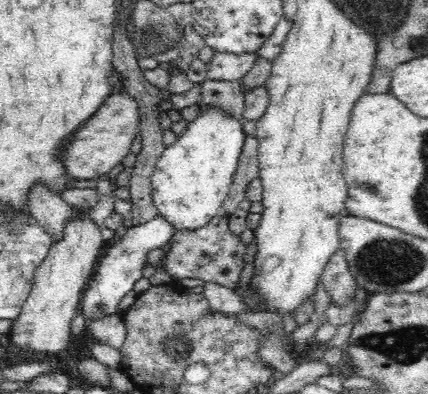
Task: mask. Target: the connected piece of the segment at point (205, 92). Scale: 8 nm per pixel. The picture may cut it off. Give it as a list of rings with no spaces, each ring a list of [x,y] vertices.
[[[206,78],[202,83],[202,100],[210,106],[218,106],[227,114],[238,118],[242,123],[246,120],[243,116],[245,96],[249,90],[238,81],[214,81]]]

